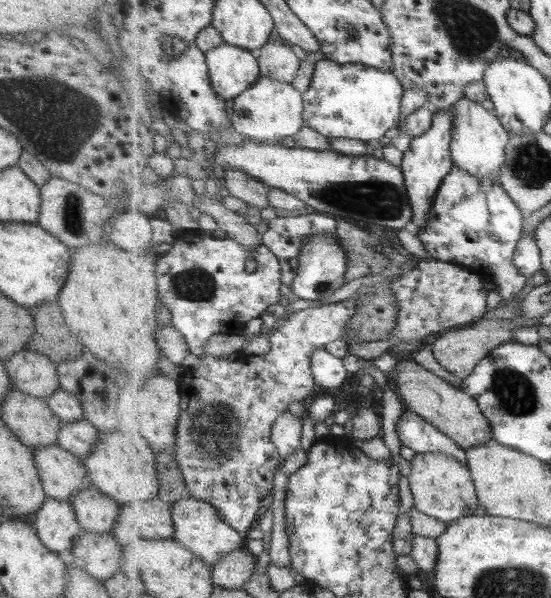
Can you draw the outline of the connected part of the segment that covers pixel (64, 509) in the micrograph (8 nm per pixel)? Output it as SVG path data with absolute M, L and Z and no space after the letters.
M48 498L42 502L42 505L38 507L38 511L34 513L34 529L40 543L54 551L60 553L60 551L68 551L74 545L75 540L85 533L76 521L75 513L70 502L57 501L56 499Z

